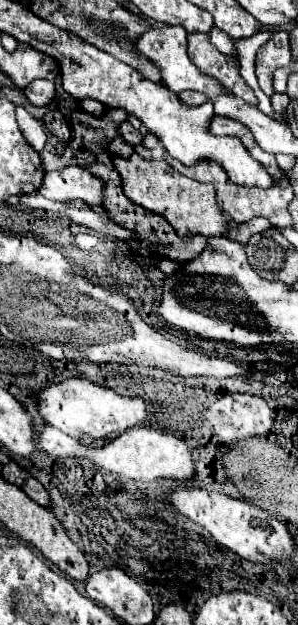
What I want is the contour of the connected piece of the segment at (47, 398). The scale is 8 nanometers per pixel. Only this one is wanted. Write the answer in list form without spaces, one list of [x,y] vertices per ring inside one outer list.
[[[71,377],[63,383],[47,387],[37,395],[37,401],[37,411],[45,417],[45,421],[73,439],[113,439],[135,425],[145,425],[149,419],[149,403],[143,397],[119,395],[109,387],[87,381],[85,377]]]

